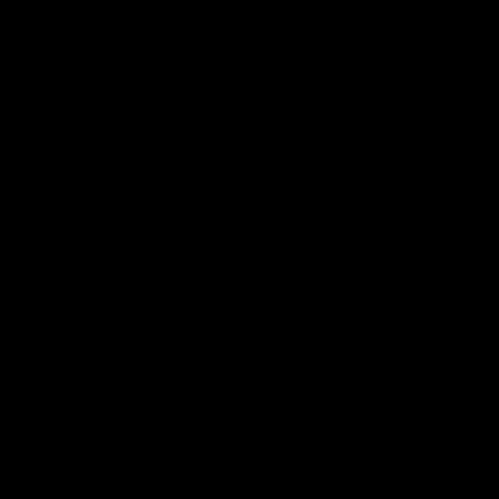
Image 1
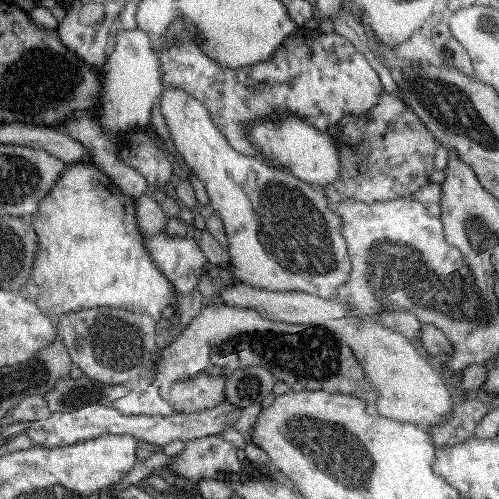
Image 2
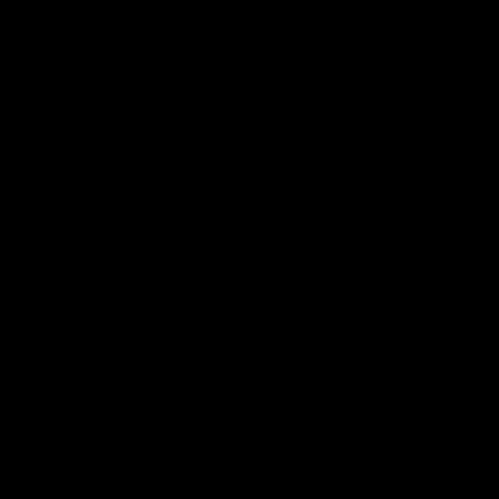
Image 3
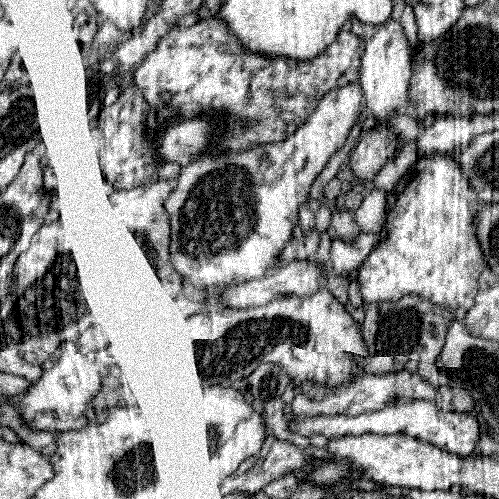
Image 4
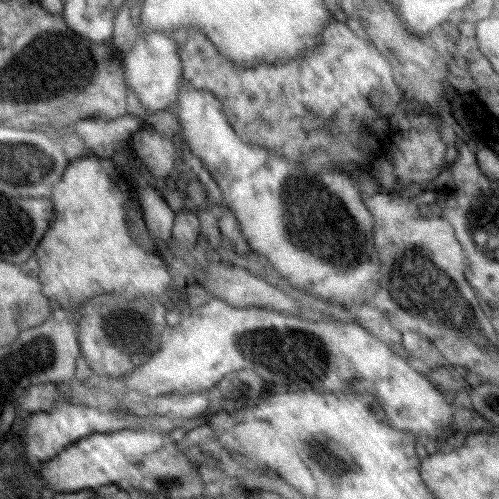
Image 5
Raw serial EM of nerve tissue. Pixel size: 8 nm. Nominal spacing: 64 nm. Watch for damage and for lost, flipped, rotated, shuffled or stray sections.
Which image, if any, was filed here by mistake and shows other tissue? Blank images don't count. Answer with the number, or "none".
none

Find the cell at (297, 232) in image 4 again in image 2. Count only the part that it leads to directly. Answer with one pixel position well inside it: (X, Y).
(216, 229)

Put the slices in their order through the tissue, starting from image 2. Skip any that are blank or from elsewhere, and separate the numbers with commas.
2, 4, 5

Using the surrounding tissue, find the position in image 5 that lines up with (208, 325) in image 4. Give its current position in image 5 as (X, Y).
(341, 334)

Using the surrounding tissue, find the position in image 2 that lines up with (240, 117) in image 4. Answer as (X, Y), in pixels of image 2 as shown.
(275, 136)

